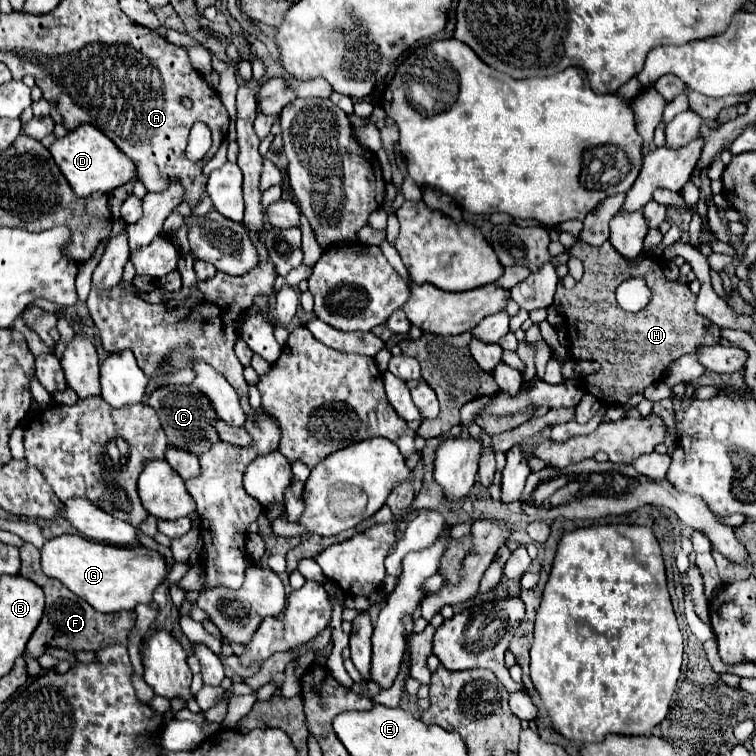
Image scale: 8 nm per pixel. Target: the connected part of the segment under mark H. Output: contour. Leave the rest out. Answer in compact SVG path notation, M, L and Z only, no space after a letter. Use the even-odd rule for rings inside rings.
M577 240L567 252L583 260L585 274L573 290L565 290L559 284L555 302L563 304L567 326L571 328L571 356L577 360L597 360L601 364L601 372L585 376L583 380L587 392L595 398L613 402L625 394L627 402L633 394L641 394L649 384L659 382L665 368L679 356L719 342L721 328L695 312L697 296L691 294L687 284L669 282L657 260L641 258L639 262L629 262L619 256L609 242L595 248ZM625 276L643 278L653 292L651 304L645 310L635 314L625 312L615 302L615 290Z

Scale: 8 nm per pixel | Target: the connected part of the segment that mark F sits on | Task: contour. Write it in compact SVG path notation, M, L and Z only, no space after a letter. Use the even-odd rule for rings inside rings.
M25 544L21 548L21 572L19 574L33 580L35 584L39 584L45 590L45 614L43 614L37 630L33 632L33 636L25 648L25 656L37 660L39 656L45 654L47 646L63 648L67 652L79 652L79 650L99 652L111 644L127 646L127 638L129 638L131 628L135 626L137 614L133 610L129 610L129 612L121 610L115 614L101 614L93 606L89 606L87 602L77 602L77 596L73 596L59 580L43 574L41 564L39 564L39 556L41 556L39 550L31 544ZM117 638L119 638L119 642L117 642Z

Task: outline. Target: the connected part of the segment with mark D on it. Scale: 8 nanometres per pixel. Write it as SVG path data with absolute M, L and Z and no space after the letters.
M83 124L77 130L71 130L67 136L53 142L49 148L57 166L61 168L63 176L69 180L73 192L79 198L87 198L93 192L111 192L117 186L127 184L129 180L137 178L137 168L131 158L127 158L101 130L91 124Z

